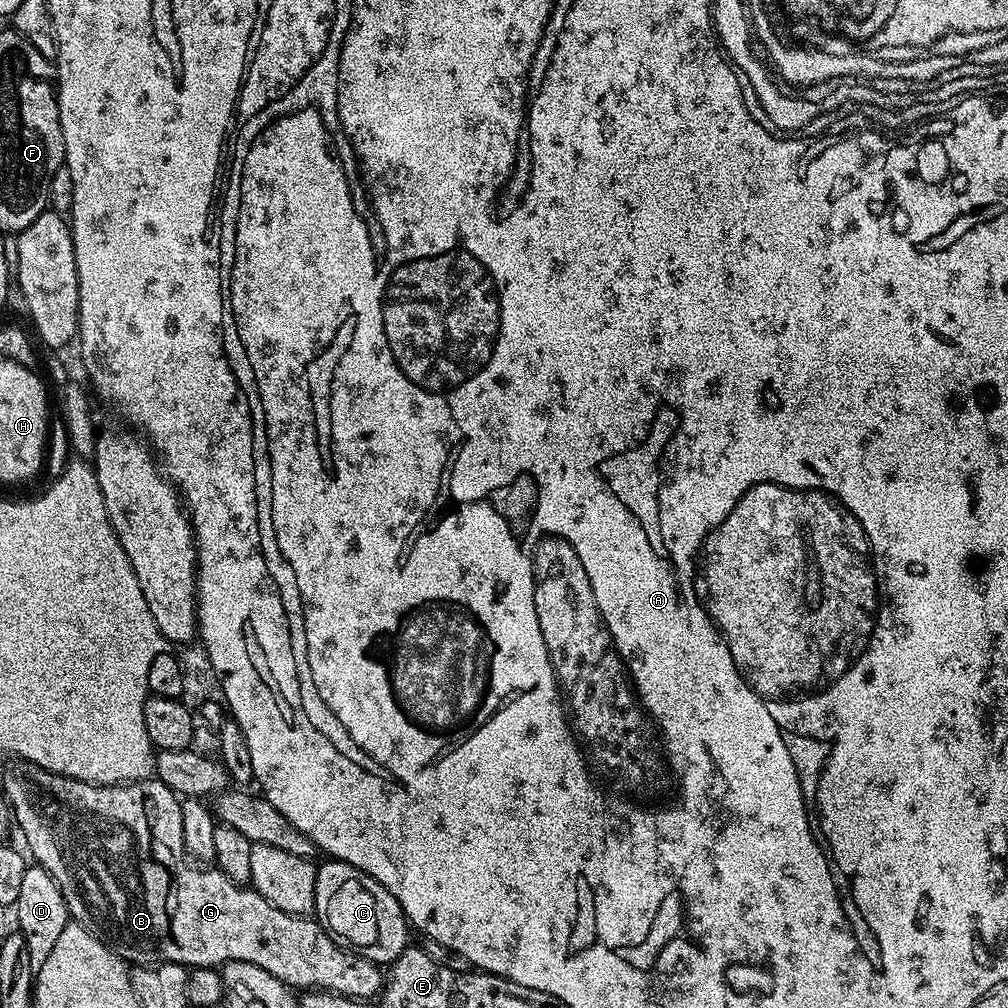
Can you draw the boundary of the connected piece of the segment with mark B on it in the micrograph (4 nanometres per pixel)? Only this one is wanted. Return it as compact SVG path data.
M19 758L13 759L11 761L12 764L8 769L4 772L4 788L2 788L2 795L8 799L8 806L12 809L12 815L14 817L15 827L20 828L20 832L24 835L24 840L28 843L27 851L30 853L32 851L31 859L35 861L39 867L46 869L51 876L58 882L58 886L62 890L62 894L66 898L66 906L68 907L68 915L71 917L75 923L81 924L83 928L86 930L90 930L95 936L103 942L109 950L113 952L115 956L119 956L121 960L127 962L132 966L165 966L164 964L170 964L170 966L180 966L180 958L184 958L184 956L178 956L180 952L182 952L182 948L180 948L180 944L178 944L178 940L176 940L176 934L174 934L174 914L176 914L176 908L178 908L178 870L174 868L174 866L170 866L170 864L166 864L166 862L162 862L158 856L156 856L156 848L154 848L154 844L156 844L156 832L154 832L154 828L152 826L146 826L146 822L144 822L144 804L141 802L142 798L146 798L146 786L150 786L150 778L147 780L138 780L130 784L87 784L86 782L82 782L81 780L75 780L74 778L70 778L69 776L63 776L62 774L54 774L50 770L46 770L42 766L38 766L37 764L32 764L28 760L21 760Z

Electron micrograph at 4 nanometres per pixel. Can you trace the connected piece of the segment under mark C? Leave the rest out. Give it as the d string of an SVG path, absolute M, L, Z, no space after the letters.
M328 858L325 861L324 865L321 863L317 867L314 882L314 902L316 903L314 916L320 927L338 947L359 956L365 956L373 964L391 965L392 961L398 958L398 954L402 954L402 950L410 944L408 940L410 925L404 917L402 906L394 898L394 894L390 894L390 890L386 890L386 886L379 884L368 872L358 870L341 860Z

